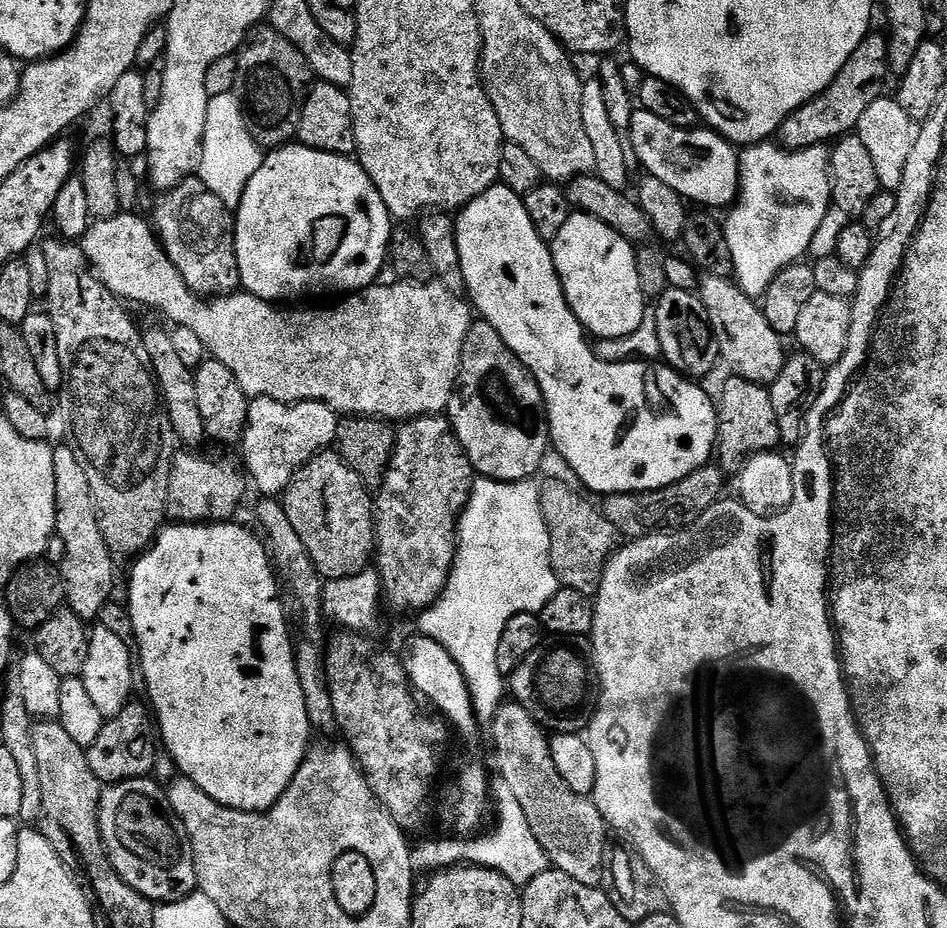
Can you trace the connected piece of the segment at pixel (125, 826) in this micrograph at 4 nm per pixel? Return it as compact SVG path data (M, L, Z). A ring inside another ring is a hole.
M152 778L122 780L118 784L109 784L100 794L100 833L104 839L104 848L108 852L114 870L138 894L147 900L169 904L191 896L197 891L196 856L192 853L192 843L184 833L184 823L177 818L168 804L168 794Z

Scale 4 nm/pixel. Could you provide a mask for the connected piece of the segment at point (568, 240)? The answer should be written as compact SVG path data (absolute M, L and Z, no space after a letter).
M579 210L571 213L565 224L551 237L552 261L564 287L572 313L580 320L585 333L600 340L613 340L634 334L642 324L646 297L638 282L637 249L606 222Z

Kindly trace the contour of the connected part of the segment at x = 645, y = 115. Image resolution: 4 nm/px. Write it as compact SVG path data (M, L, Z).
M643 110L637 113L632 120L630 152L635 159L636 156L640 159L647 175L661 179L692 204L723 210L735 205L740 194L740 157L729 140L704 126L679 128L666 122L666 118L658 118L658 114Z

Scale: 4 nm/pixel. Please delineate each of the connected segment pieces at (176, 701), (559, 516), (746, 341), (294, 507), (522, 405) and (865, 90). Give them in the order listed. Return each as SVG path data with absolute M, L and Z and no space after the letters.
M200 522L204 524L176 524L165 527L160 535L156 537L151 548L143 553L135 561L136 564L132 568L132 577L128 580L128 600L126 599L126 607L130 618L134 622L134 634L136 635L135 647L138 649L138 668L144 671L144 680L148 683L148 696L152 699L152 704L156 707L156 716L160 719L160 732L164 735L164 744L168 747L168 752L172 755L172 760L181 768L183 775L187 779L193 780L202 790L206 790L206 794L210 794L210 798L214 798L222 806L233 808L239 812L266 812L269 808L273 808L277 800L282 798L282 794L290 786L294 777L298 774L298 770L304 764L308 755L308 749L313 743L314 729L310 718L307 716L306 698L303 697L302 684L299 681L298 670L296 669L296 650L294 647L294 637L288 633L288 616L284 613L284 604L280 601L280 588L276 585L276 576L273 561L270 559L269 549L266 547L265 541L259 535L255 536L248 528L243 528L240 524L232 524L233 522Z
M560 480L540 484L540 505L550 534L550 558L557 581L565 588L592 594L601 587L604 569L609 567L612 555L618 550L616 543L621 543L622 537L603 511L584 496L577 496L570 485Z
M704 276L698 287L700 300L706 306L706 314L710 314L710 326L720 347L720 359L732 367L731 371L735 375L755 384L771 386L783 370L786 359L785 337L779 336L774 326L766 322L763 307L725 276Z
M321 454L305 464L282 493L285 512L325 581L346 578L364 571L373 563L376 551L373 517L360 512L369 489L358 473L335 455L328 455Z
M476 322L468 331L462 350L458 391L452 397L446 415L452 422L458 442L464 447L465 456L483 479L501 480L503 484L531 480L550 453L550 433L540 384L520 361L520 357L508 349L506 342L502 342L498 330L489 324Z
M875 38L862 41L830 87L788 116L776 135L780 146L788 151L800 151L849 135L859 127L867 107L881 99L880 83L889 76L887 43Z

